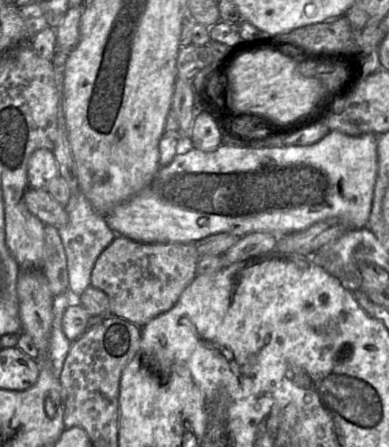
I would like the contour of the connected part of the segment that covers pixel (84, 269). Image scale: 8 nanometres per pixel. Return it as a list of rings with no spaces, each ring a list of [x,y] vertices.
[[[73,192],[65,210],[68,223],[58,229],[62,240],[69,278],[69,291],[72,297],[79,297],[91,286],[92,270],[100,254],[114,241],[117,234],[107,225],[103,215],[99,214],[90,201],[81,192]]]

